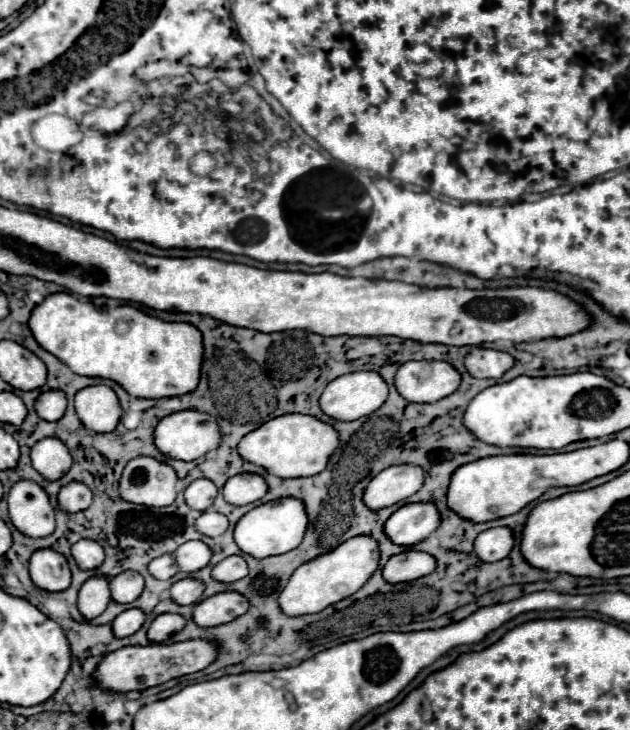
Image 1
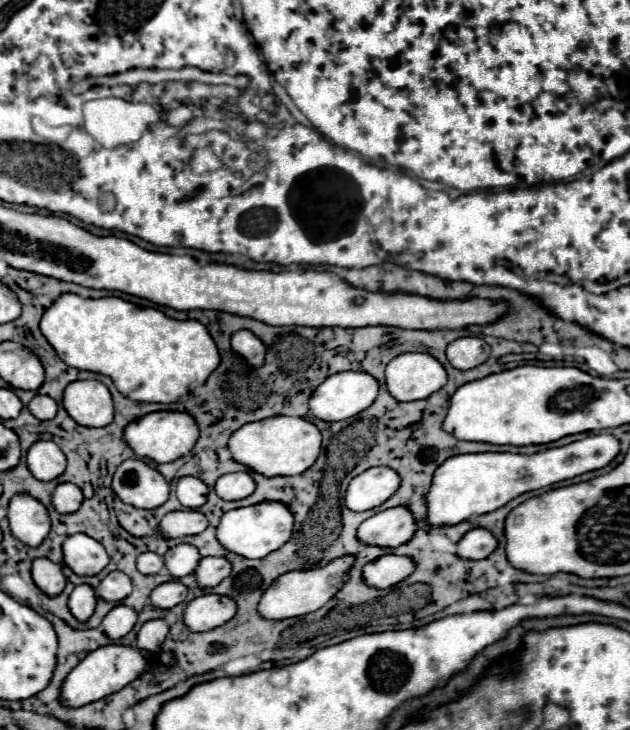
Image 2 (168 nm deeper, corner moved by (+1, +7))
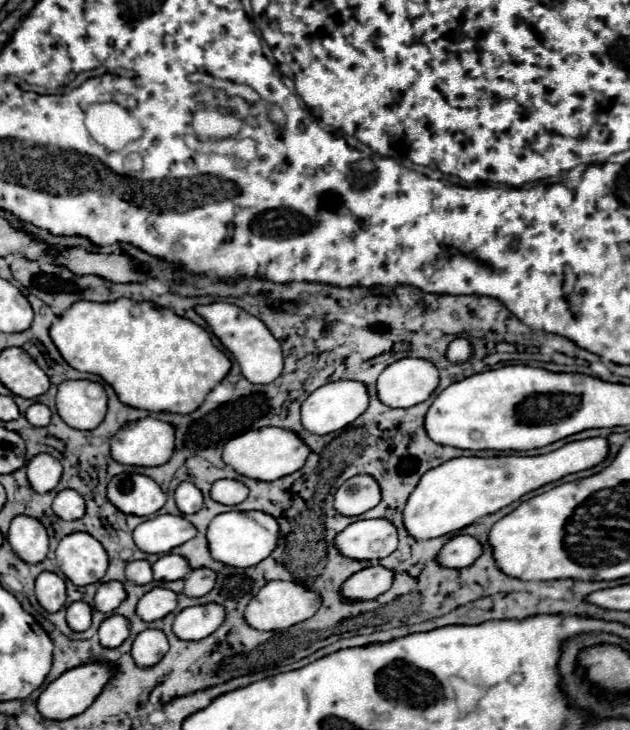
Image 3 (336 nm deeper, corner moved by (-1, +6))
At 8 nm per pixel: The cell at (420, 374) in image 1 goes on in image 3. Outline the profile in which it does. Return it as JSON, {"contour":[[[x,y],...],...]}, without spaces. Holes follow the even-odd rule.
{"contour":[[[401,358],[377,378],[377,396],[389,408],[411,408],[431,396],[439,384],[439,372],[429,360]]]}

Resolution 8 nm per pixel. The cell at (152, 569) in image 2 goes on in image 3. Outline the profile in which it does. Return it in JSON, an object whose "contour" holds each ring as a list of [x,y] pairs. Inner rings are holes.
{"contour":[[[135,560],[129,562],[125,568],[125,576],[127,580],[131,580],[133,584],[147,584],[153,580],[153,572],[151,572],[151,564],[145,560]]]}

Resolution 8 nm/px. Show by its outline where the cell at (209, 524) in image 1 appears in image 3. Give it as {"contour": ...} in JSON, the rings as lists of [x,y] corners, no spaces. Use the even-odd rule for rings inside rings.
{"contour":[[[155,516],[139,524],[133,532],[135,546],[147,554],[167,554],[195,536],[195,528],[183,516]]]}

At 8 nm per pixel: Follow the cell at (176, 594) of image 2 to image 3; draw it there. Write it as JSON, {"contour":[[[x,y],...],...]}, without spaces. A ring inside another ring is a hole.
{"contour":[[[153,588],[149,590],[139,602],[137,602],[137,616],[143,622],[155,622],[169,612],[173,612],[177,606],[177,594],[167,588]]]}

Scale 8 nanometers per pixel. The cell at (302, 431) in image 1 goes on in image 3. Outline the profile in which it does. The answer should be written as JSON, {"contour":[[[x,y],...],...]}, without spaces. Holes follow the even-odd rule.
{"contour":[[[261,428],[261,430],[251,430],[229,440],[223,448],[223,462],[241,476],[255,478],[255,480],[277,480],[277,478],[297,472],[305,464],[309,452],[311,450],[303,444],[303,440],[289,430]]]}

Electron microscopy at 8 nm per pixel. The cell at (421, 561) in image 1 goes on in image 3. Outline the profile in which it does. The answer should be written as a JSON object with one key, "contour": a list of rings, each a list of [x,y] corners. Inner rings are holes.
{"contour":[[[373,564],[357,574],[353,574],[339,590],[339,596],[347,602],[363,602],[375,600],[379,594],[387,592],[393,584],[393,572]]]}

